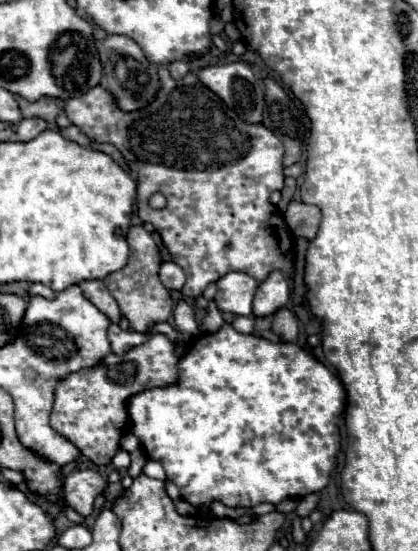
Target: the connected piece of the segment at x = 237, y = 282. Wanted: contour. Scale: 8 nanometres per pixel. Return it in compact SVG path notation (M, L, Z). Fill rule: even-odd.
M228 272L216 282L218 292L214 302L220 312L230 312L236 316L252 314L252 298L258 288L258 280L244 272Z

